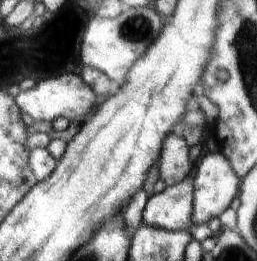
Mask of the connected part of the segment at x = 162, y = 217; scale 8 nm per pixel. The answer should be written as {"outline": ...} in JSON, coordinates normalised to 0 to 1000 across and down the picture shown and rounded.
{"outline":[[[759,670],[712,701],[650,716],[634,739],[595,747],[556,816],[556,862],[588,877],[642,877],[665,893],[735,885],[759,816]]]}

